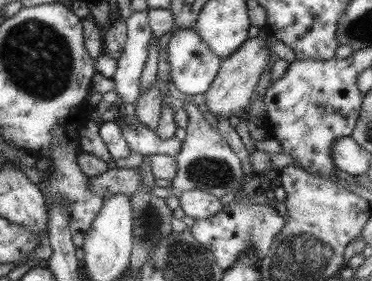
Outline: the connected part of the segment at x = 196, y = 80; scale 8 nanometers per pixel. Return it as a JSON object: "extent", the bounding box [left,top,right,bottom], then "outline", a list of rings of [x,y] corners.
{"extent":[166,29,221,94],"outline":[[[175,29],[170,34],[166,47],[169,76],[174,88],[182,94],[204,94],[208,90],[209,84],[213,82],[221,62],[210,52],[209,45],[195,30]]]}

